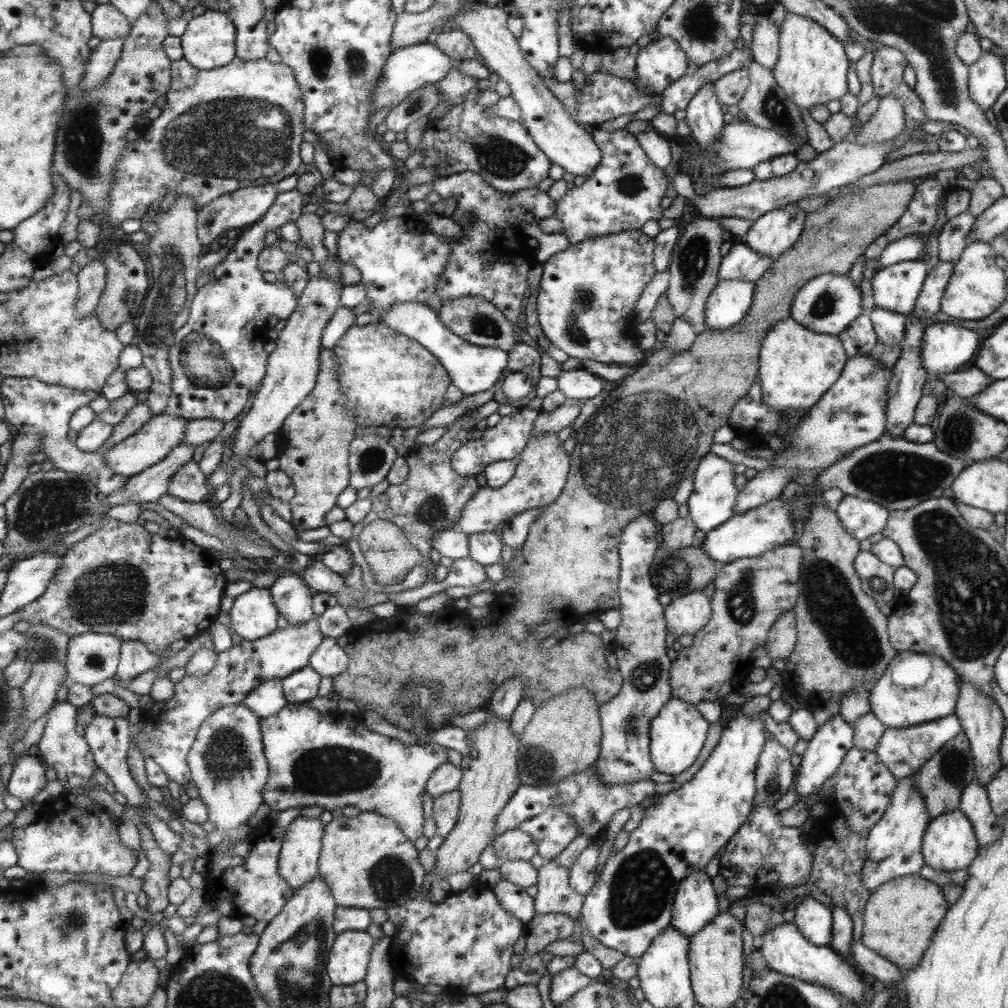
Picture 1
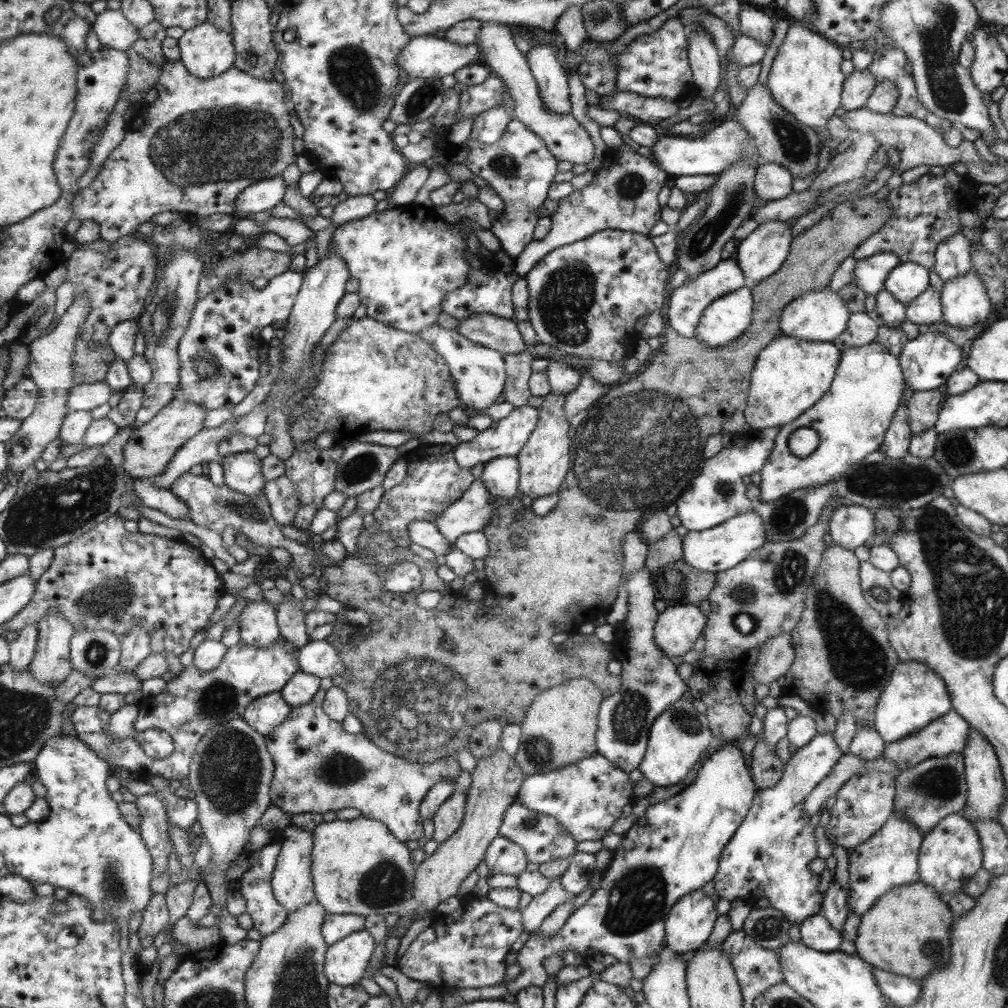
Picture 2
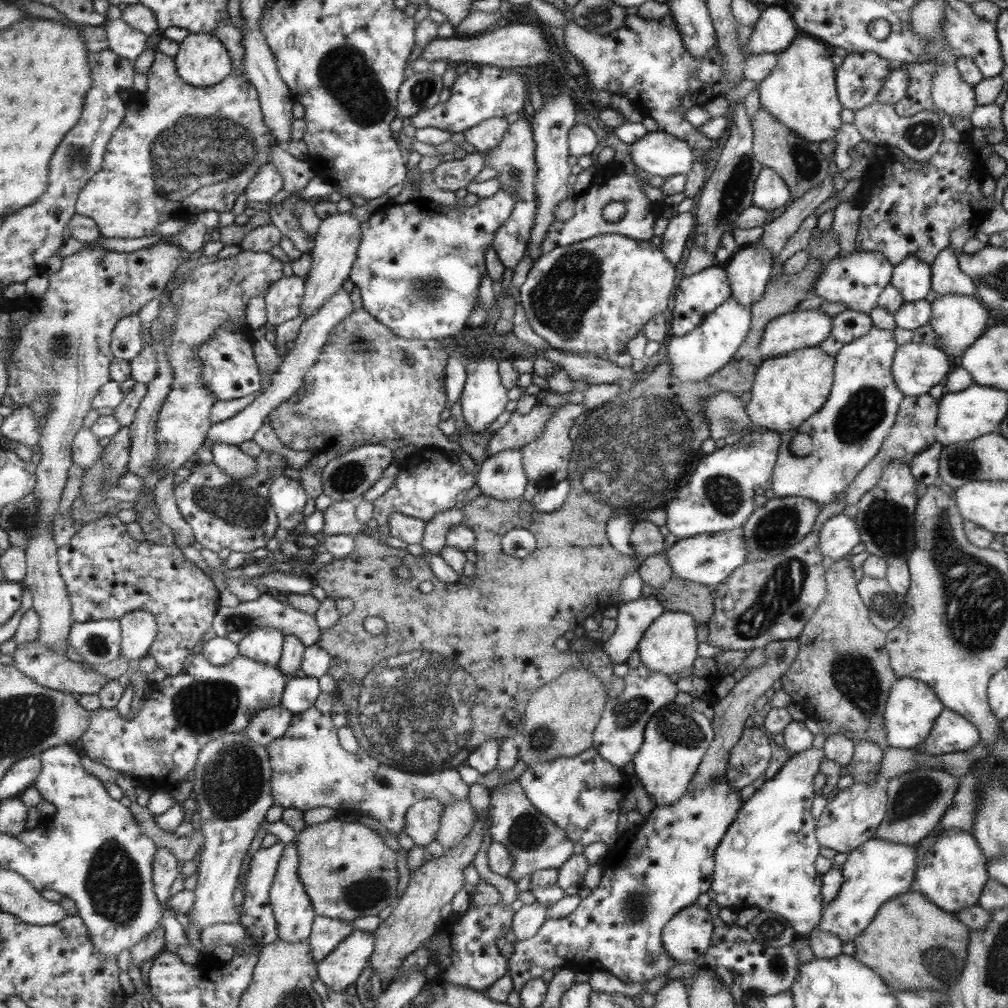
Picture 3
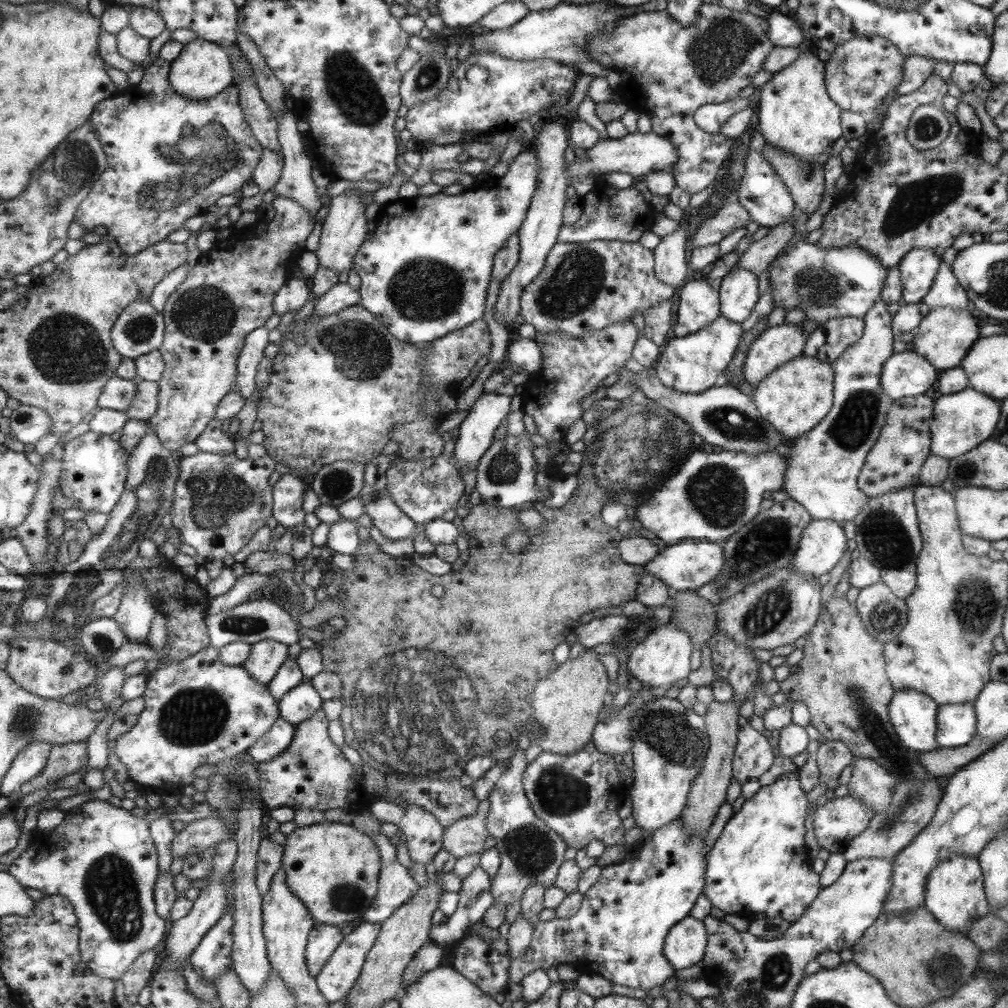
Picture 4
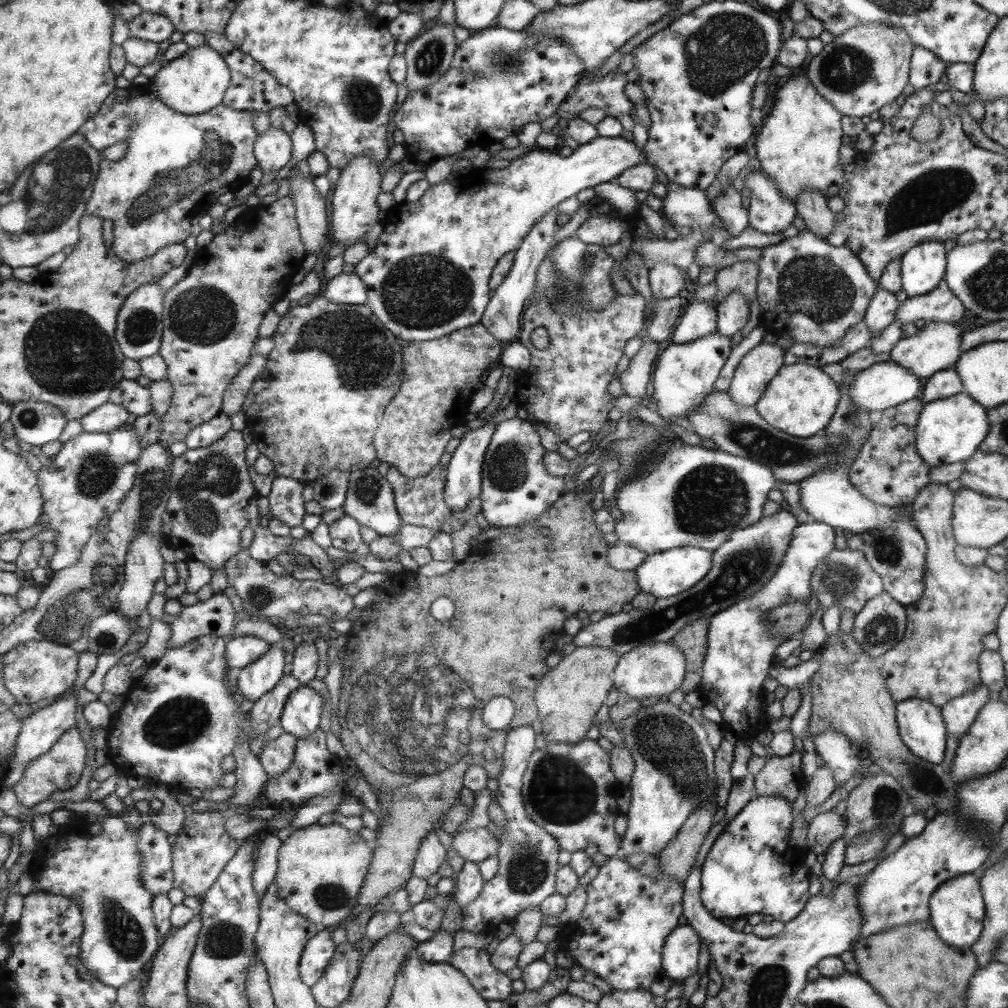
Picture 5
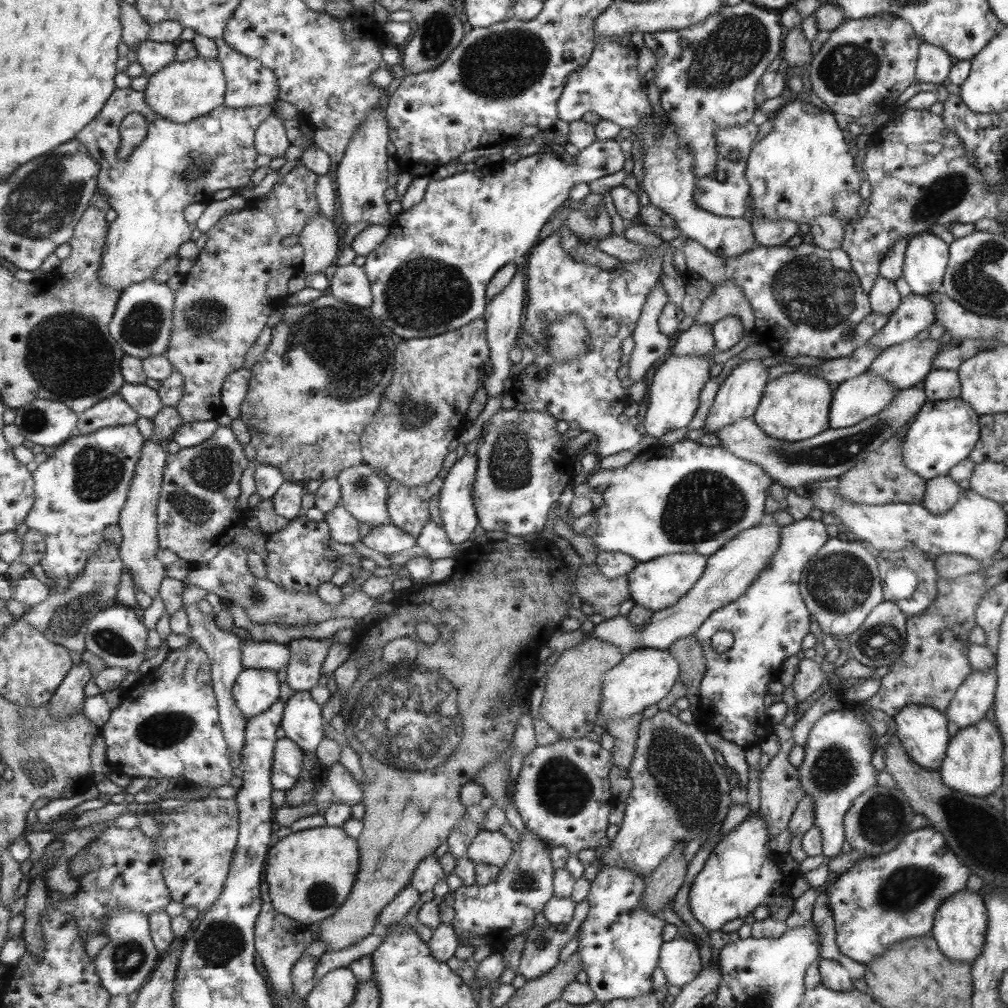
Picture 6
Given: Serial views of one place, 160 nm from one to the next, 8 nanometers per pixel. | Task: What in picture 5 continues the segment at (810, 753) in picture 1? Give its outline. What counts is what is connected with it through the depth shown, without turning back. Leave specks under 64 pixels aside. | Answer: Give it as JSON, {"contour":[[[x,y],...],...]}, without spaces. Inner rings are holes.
{"contour":[[[756,796],[739,810],[712,843],[700,868],[700,901],[709,914],[717,919],[736,918],[743,920],[748,914],[763,914],[767,919],[786,923],[799,916],[807,900],[807,876],[797,874],[795,854],[783,842],[791,824],[787,798]]]}

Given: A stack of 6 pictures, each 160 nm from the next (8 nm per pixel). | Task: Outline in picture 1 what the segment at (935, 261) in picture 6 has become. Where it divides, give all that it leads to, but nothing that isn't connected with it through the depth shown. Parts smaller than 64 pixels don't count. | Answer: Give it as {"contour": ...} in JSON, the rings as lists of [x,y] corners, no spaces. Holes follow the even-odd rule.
{"contour":[[[923,261],[898,262],[877,271],[870,280],[875,307],[909,316],[927,277]]]}

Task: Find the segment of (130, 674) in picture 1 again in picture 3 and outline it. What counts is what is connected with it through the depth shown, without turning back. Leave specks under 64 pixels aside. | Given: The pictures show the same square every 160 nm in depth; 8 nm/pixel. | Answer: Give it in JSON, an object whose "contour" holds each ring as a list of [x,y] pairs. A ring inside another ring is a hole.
{"contour":[[[135,610],[120,619],[122,627],[122,655],[136,661],[145,657],[149,648],[153,646],[159,629],[158,622],[151,612]]]}

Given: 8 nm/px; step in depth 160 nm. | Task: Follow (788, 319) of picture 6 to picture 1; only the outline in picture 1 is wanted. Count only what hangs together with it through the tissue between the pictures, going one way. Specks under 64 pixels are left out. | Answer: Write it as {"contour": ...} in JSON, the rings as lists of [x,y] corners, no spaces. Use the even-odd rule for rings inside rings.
{"contour":[[[911,234],[909,237],[889,243],[876,258],[875,273],[887,266],[896,265],[898,262],[916,260],[923,246],[923,238],[920,238],[918,234]]]}

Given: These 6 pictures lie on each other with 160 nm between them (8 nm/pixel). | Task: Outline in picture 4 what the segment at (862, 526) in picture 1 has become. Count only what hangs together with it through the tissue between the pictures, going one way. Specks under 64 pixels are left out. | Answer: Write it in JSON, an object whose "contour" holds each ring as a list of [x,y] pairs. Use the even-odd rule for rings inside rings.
{"contour":[[[809,521],[805,526],[790,566],[797,574],[818,578],[829,572],[847,549],[842,524],[829,521]]]}

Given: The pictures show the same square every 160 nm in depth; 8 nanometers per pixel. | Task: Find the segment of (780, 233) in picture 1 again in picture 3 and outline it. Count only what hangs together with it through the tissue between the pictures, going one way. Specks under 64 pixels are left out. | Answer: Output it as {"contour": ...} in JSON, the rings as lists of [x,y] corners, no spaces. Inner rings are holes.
{"contour":[[[758,241],[739,247],[723,265],[731,287],[730,297],[749,308],[759,301],[772,272],[772,261],[772,254]]]}

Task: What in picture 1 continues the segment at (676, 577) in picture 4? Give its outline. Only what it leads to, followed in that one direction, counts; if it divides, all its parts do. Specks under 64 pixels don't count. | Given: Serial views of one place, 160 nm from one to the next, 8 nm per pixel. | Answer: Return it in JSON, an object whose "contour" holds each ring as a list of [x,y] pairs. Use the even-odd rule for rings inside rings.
{"contour":[[[777,498],[757,509],[747,510],[744,514],[735,514],[717,529],[705,533],[705,540],[699,548],[703,549],[705,555],[713,562],[719,562],[718,564],[733,562],[740,558],[755,558],[773,551],[777,546],[787,544],[787,540],[791,540],[793,536],[787,510],[787,502]]]}

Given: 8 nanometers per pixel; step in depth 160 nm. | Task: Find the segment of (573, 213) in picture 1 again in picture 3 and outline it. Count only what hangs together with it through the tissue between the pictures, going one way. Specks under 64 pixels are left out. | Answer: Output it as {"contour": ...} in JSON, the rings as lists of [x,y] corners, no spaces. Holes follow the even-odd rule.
{"contour":[[[613,174],[609,180],[603,180],[603,186],[597,192],[587,188],[587,194],[582,192],[576,196],[576,213],[571,220],[555,221],[547,240],[542,246],[542,256],[560,246],[569,246],[576,242],[595,238],[600,234],[620,234],[625,238],[648,241],[651,238],[651,222],[655,220],[655,204],[651,204],[643,192],[639,190],[637,180],[625,174]]]}

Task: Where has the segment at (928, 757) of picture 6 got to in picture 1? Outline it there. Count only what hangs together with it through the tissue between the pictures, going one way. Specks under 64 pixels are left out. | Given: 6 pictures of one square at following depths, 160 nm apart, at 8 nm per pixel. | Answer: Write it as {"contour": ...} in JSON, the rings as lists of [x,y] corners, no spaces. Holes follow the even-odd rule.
{"contour":[[[898,651],[883,676],[868,692],[870,712],[884,728],[903,728],[955,714],[959,678],[955,669],[933,654]]]}

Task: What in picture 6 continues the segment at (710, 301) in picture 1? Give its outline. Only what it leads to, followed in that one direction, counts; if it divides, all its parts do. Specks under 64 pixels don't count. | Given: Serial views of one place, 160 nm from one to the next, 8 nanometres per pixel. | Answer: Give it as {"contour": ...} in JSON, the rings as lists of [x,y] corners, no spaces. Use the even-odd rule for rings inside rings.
{"contour":[[[708,354],[694,356],[671,355],[655,370],[649,384],[649,404],[643,416],[643,433],[659,438],[669,430],[685,428],[697,410],[697,394],[709,378]]]}

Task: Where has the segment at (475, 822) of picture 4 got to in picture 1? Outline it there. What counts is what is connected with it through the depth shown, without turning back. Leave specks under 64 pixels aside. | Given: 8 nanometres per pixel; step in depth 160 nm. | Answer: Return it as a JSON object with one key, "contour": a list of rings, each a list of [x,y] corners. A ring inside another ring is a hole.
{"contour":[[[457,789],[447,794],[441,794],[434,799],[434,815],[432,818],[436,823],[436,834],[448,837],[459,822],[462,807],[462,792]]]}

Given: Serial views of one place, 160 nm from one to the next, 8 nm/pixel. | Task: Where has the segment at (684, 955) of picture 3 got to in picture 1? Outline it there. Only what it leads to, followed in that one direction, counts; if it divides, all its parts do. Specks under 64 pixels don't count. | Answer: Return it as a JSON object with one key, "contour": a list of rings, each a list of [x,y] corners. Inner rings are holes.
{"contour":[[[690,870],[677,887],[668,924],[691,938],[718,915],[717,908],[717,896],[709,878],[703,872]]]}

